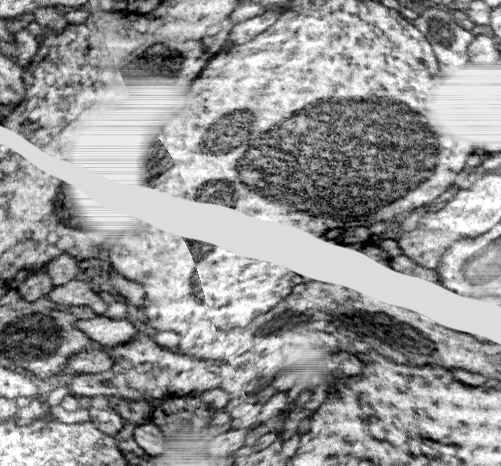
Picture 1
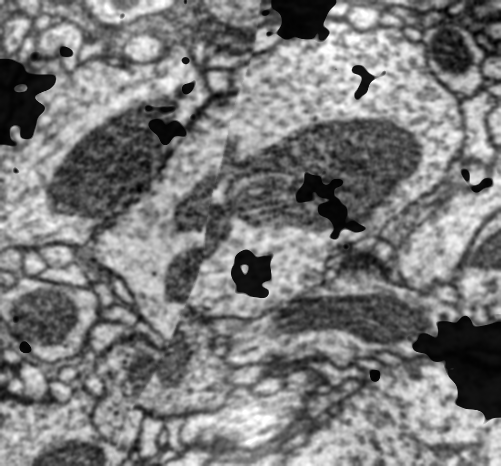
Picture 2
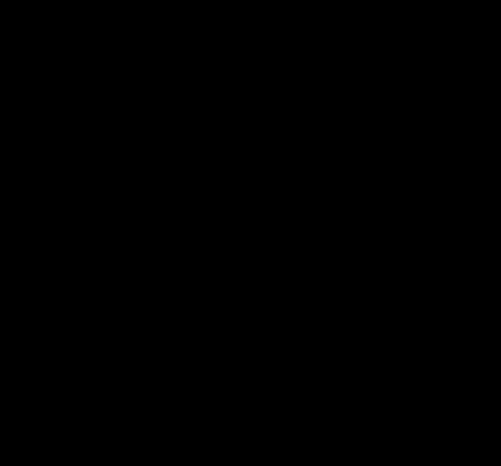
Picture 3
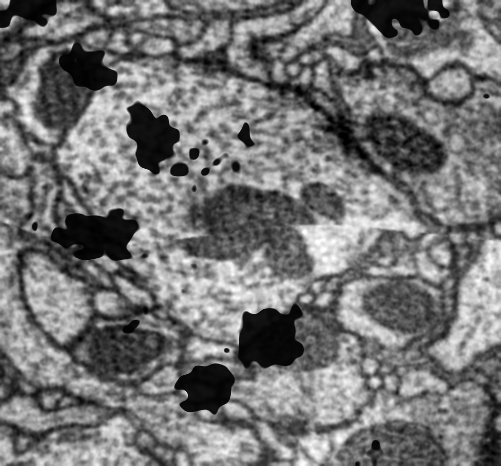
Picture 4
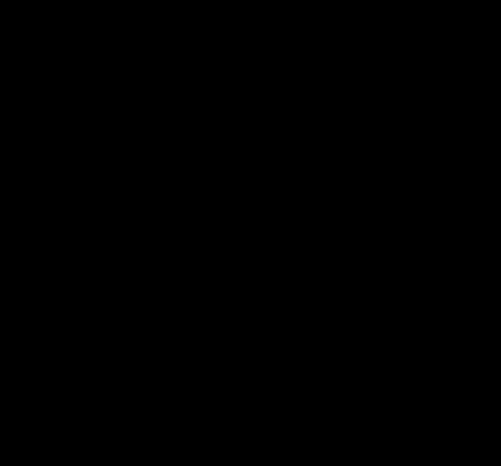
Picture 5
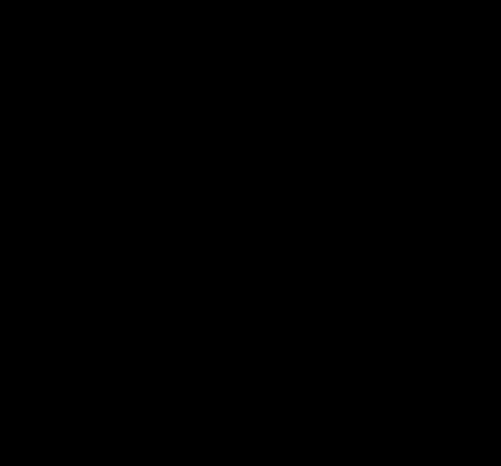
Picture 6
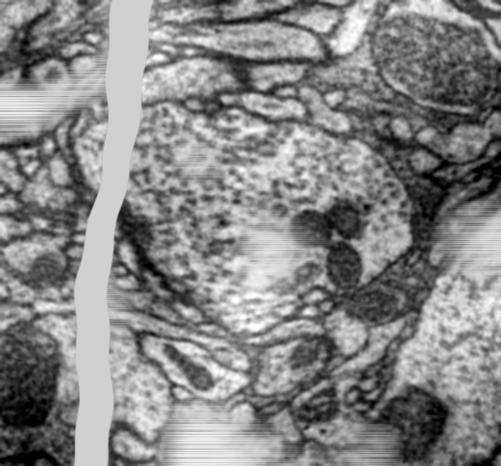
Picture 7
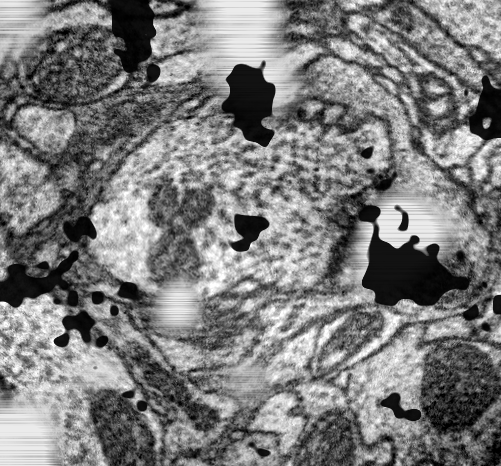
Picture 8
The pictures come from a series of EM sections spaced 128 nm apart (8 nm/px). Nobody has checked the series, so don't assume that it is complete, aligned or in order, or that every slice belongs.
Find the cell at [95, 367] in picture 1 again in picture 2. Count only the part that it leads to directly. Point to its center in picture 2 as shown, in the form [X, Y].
[102, 336]

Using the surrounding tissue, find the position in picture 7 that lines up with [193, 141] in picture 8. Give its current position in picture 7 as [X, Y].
[317, 160]

